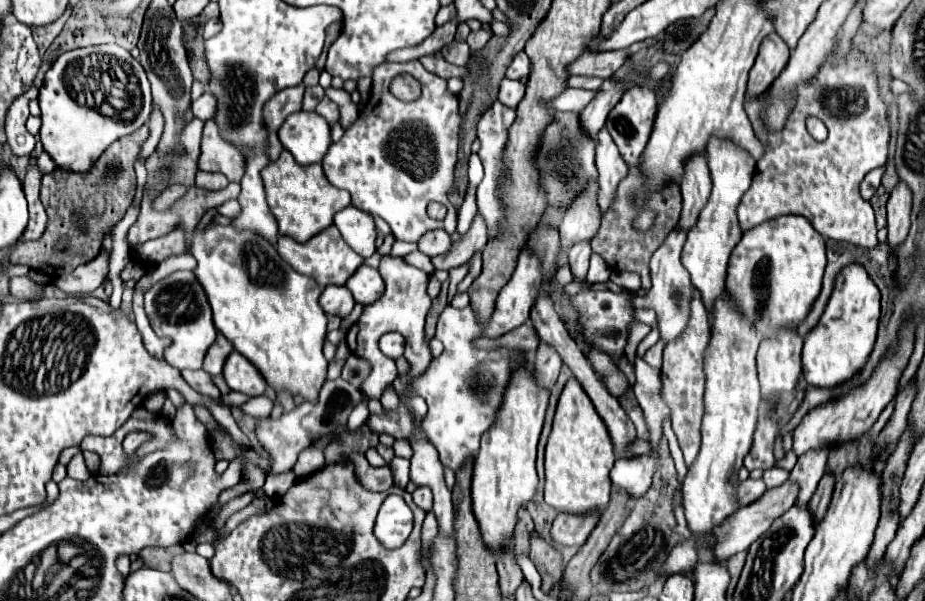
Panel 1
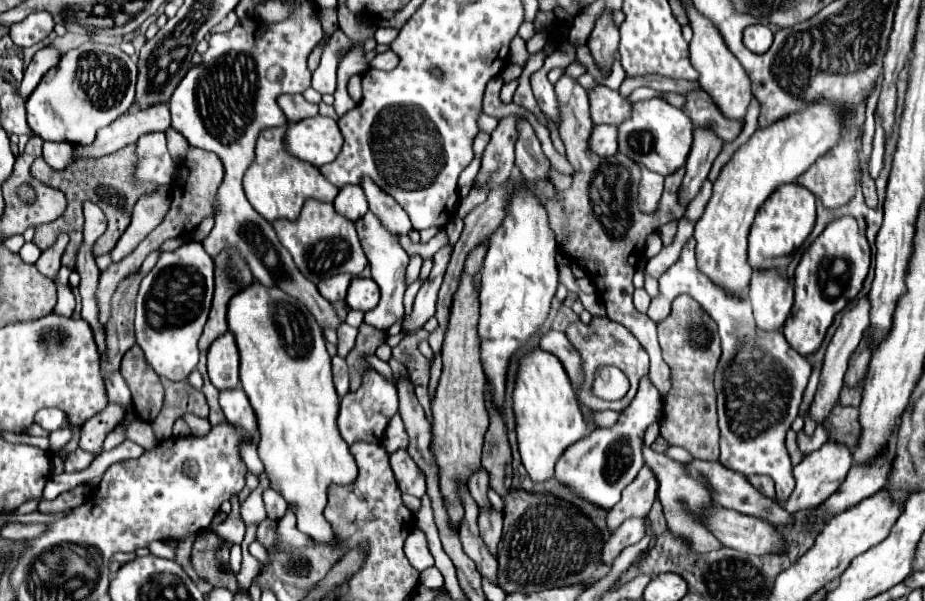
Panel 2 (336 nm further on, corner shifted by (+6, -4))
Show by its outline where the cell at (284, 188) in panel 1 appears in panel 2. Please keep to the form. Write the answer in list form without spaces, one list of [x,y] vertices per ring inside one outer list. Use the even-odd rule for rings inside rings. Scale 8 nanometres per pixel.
[[[285,127],[261,131],[261,135],[257,139],[257,149],[255,149],[255,163],[247,169],[247,173],[243,177],[243,189],[245,189],[249,203],[269,223],[273,223],[277,219],[295,221],[307,199],[333,203],[333,199],[337,197],[337,187],[331,185],[319,173],[317,167],[313,167],[311,163],[305,163],[301,159],[295,159],[285,151],[283,135],[285,135]]]

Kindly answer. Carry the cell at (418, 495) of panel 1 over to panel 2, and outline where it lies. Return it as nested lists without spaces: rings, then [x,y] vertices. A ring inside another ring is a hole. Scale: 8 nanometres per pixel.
[[[405,449],[391,455],[391,469],[403,493],[409,493],[415,497],[421,497],[425,493],[425,475]]]

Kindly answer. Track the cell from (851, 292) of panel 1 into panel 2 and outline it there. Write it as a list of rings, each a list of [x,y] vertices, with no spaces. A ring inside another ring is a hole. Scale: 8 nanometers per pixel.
[[[841,217],[829,223],[825,231],[813,241],[813,245],[803,253],[795,271],[795,305],[783,327],[787,343],[797,353],[807,357],[821,347],[835,315],[843,311],[847,303],[853,301],[861,291],[871,263],[869,257],[869,243],[865,235],[859,233],[857,221],[853,217]]]

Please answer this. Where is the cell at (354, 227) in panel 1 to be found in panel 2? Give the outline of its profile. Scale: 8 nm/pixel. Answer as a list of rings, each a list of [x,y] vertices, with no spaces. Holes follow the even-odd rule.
[[[347,185],[339,189],[339,195],[335,197],[335,211],[347,217],[349,221],[359,221],[369,209],[367,209],[367,199],[365,193],[359,185]]]

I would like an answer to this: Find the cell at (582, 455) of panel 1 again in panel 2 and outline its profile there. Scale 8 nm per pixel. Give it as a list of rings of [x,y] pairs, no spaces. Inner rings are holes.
[[[541,349],[521,359],[515,391],[515,417],[517,417],[517,441],[523,465],[535,485],[541,485],[553,477],[553,467],[563,451],[591,433],[585,423],[577,399],[573,395],[569,377],[561,361]]]

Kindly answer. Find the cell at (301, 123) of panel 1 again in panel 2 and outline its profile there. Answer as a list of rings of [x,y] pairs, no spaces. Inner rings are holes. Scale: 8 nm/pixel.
[[[323,115],[289,123],[285,133],[287,153],[315,167],[331,163],[339,155],[341,145],[343,137],[337,121]]]

